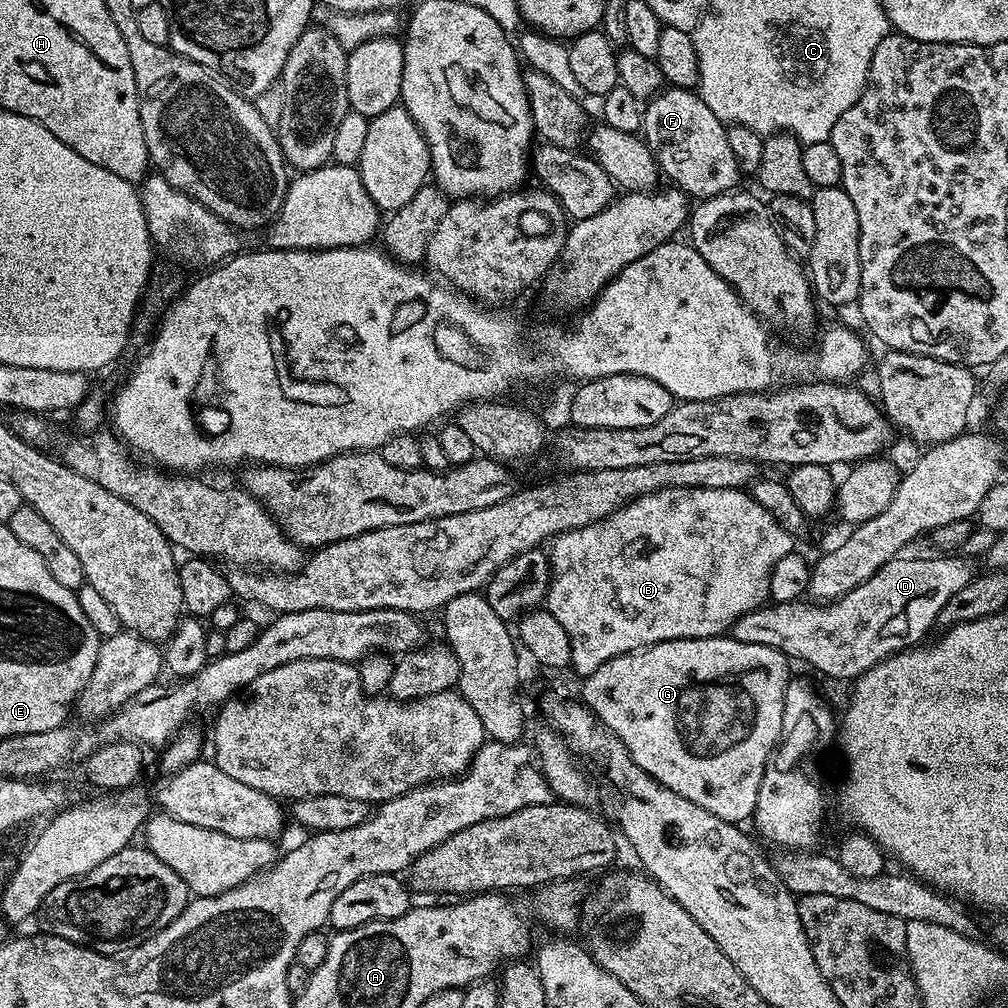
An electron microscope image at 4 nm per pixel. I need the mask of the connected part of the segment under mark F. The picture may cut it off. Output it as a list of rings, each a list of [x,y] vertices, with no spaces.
[[[665,87],[647,101],[642,112],[642,139],[651,150],[657,165],[665,177],[668,176],[673,185],[680,191],[688,193],[692,198],[707,198],[723,192],[731,192],[742,179],[738,162],[734,158],[734,150],[730,150],[730,138],[727,127],[721,120],[714,118],[710,106],[702,102],[702,98],[691,88]]]

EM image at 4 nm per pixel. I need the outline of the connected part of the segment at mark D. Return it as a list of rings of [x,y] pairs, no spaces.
[[[904,554],[886,562],[886,566],[866,578],[866,582],[854,586],[854,590],[834,601],[811,602],[812,604],[804,604],[800,600],[791,600],[789,604],[772,602],[750,610],[734,621],[730,635],[738,642],[777,648],[793,661],[801,660],[802,663],[817,668],[822,674],[821,677],[845,682],[855,681],[866,670],[883,662],[887,656],[919,645],[927,637],[924,635],[934,628],[942,606],[946,606],[946,602],[950,602],[950,598],[958,594],[962,586],[970,583],[978,572],[978,568],[970,561],[963,560],[960,554],[936,554],[933,560],[915,560],[908,555]]]

